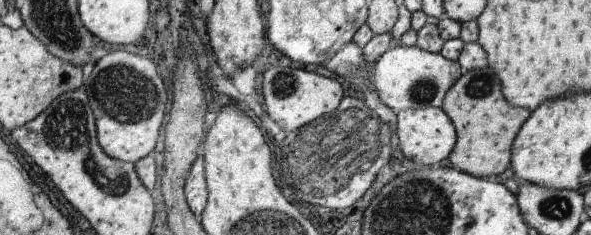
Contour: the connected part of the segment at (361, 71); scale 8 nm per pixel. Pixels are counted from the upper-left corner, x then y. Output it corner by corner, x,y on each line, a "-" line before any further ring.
353,41
347,43
334,57
327,59
323,66
331,71
331,73
334,73
334,77
342,77
344,81
348,81
361,94
367,92
368,88
372,88
383,105
395,113
403,112
407,109
425,108
427,106
442,108
446,94
465,72
462,69
462,65
458,62
447,60
439,52
424,51
416,46
393,46
374,63
367,63
363,49
359,47
359,44
353,43

